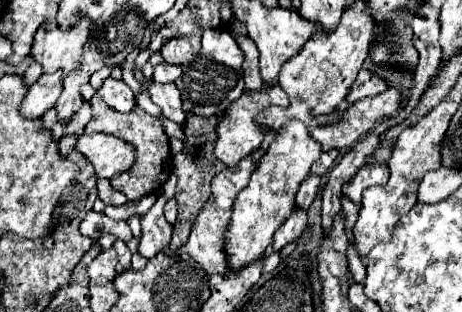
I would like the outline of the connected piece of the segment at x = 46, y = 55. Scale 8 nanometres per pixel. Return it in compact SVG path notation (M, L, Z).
M82 21L78 29L70 29L70 33L62 33L62 29L38 29L34 35L30 57L42 65L42 73L62 71L66 77L70 71L78 67L82 47L90 35L90 21Z

